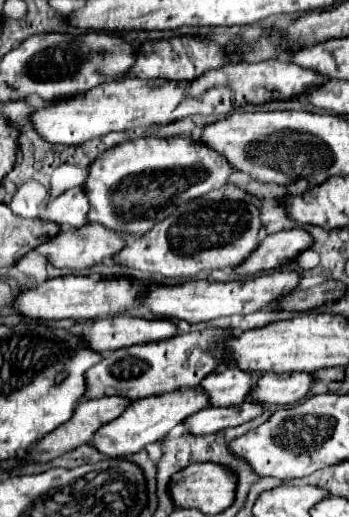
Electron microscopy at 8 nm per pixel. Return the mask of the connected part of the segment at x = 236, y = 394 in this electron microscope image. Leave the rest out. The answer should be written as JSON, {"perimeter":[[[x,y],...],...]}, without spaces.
{"perimeter":[[[221,368],[205,376],[201,380],[201,388],[209,398],[209,406],[231,406],[247,400],[255,380],[259,380],[259,374],[237,368]]]}

